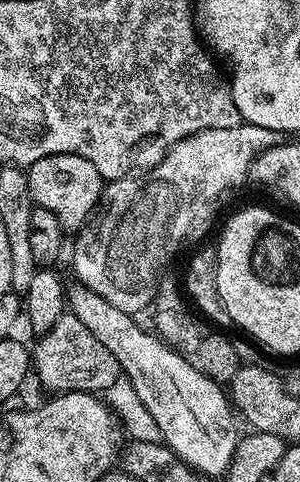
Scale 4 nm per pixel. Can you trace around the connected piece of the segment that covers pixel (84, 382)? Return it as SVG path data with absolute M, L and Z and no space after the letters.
M73 314L62 315L53 325L53 329L42 332L38 339L39 344L33 347L33 371L39 376L42 386L46 389L48 387L51 393L65 391L103 393L121 375L119 362L113 357L113 353L109 353L109 349L105 349L105 345L101 345L101 341L97 341L97 337L93 337L93 333L89 333L89 329L85 329L85 325L81 325L81 321L77 321Z

